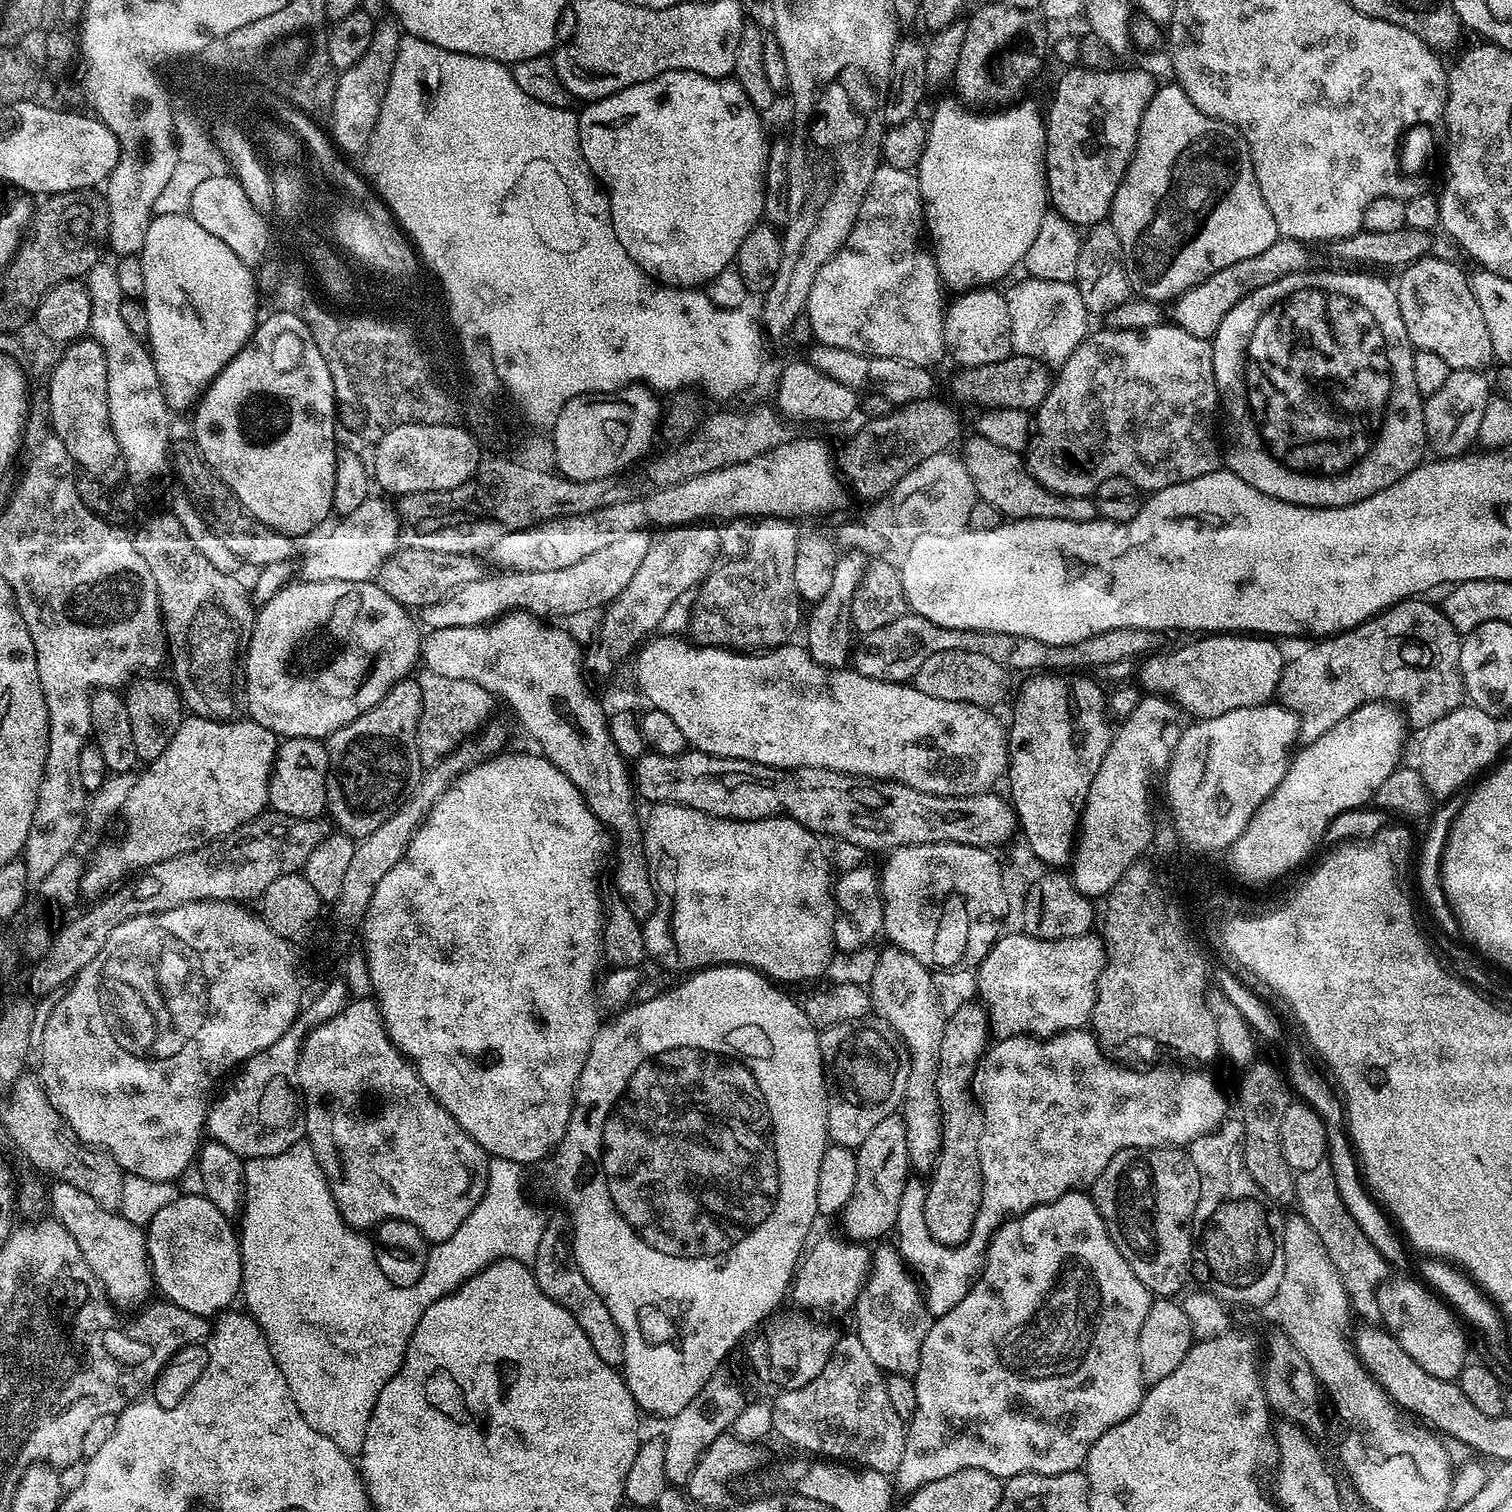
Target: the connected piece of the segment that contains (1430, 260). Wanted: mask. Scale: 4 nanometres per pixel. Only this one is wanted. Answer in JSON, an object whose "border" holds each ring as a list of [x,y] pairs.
{"border":[[[1429,254],[1422,260],[1415,260],[1401,272],[1404,273],[1400,276],[1400,284],[1398,283],[1400,309],[1404,325],[1411,330],[1411,339],[1423,349],[1440,355],[1448,363],[1449,369],[1483,369],[1485,367],[1483,364],[1492,356],[1492,343],[1490,330],[1486,330],[1486,318],[1482,318],[1482,310],[1472,293],[1469,273],[1467,271],[1464,273],[1458,265],[1451,264],[1448,260],[1439,260],[1436,254]]]}

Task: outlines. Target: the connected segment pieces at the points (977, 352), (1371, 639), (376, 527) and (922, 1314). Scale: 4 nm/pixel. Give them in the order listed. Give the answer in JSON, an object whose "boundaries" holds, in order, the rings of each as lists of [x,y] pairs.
{"boundaries":[[[[984,286],[965,300],[956,300],[947,305],[944,313],[944,342],[947,351],[957,360],[957,365],[977,368],[983,364],[993,364],[1013,355],[1012,323],[1008,309],[1007,295],[992,286]]],[[[1427,599],[1401,600],[1365,624],[1341,631],[1344,640],[1333,635],[1336,644],[1328,643],[1326,638],[1312,644],[1316,650],[1316,660],[1312,660],[1312,672],[1316,672],[1312,680],[1316,680],[1316,684],[1312,684],[1312,708],[1308,708],[1308,712],[1312,712],[1312,736],[1320,736],[1330,730],[1330,726],[1342,722],[1342,718],[1346,718],[1346,714],[1350,714],[1359,704],[1387,702],[1399,706],[1406,713],[1407,723],[1411,727],[1413,724],[1420,730],[1427,730],[1434,722],[1438,722],[1438,718],[1465,703],[1464,679],[1460,673],[1461,633],[1444,617],[1437,605],[1435,608],[1424,600]]],[[[370,498],[348,516],[343,517],[328,532],[324,546],[316,557],[298,568],[299,579],[303,582],[362,582],[372,580],[383,564],[397,551],[396,539],[401,539],[402,527],[397,509],[384,500]]],[[[881,1243],[879,1245],[881,1248],[877,1252],[873,1251],[870,1256],[870,1275],[867,1277],[866,1287],[862,1292],[864,1308],[860,1309],[856,1316],[857,1329],[855,1328],[855,1331],[859,1335],[866,1354],[870,1354],[873,1363],[881,1372],[912,1378],[920,1368],[920,1347],[928,1333],[930,1313],[925,1293],[914,1279],[913,1273],[906,1267],[899,1251],[891,1243],[890,1245],[883,1244]]]]}

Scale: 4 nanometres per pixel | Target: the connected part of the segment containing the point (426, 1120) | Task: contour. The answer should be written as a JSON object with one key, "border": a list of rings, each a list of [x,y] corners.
{"border":[[[349,999],[347,1004],[337,1016],[330,1018],[325,1024],[319,1025],[308,1033],[304,1040],[302,1055],[299,1057],[298,1067],[295,1069],[295,1079],[298,1081],[299,1091],[302,1093],[302,1103],[304,1109],[304,1126],[306,1129],[307,1143],[312,1145],[314,1154],[322,1166],[322,1170],[334,1170],[336,1160],[352,1160],[348,1158],[352,1152],[356,1152],[356,1162],[366,1160],[366,1154],[370,1162],[376,1164],[376,1216],[383,1222],[385,1220],[405,1220],[411,1224],[418,1224],[425,1229],[440,1228],[440,1236],[447,1238],[466,1222],[466,1218],[488,1191],[488,1161],[490,1159],[487,1152],[462,1130],[462,1126],[452,1117],[444,1107],[432,1097],[428,1087],[420,1080],[415,1067],[401,1056],[396,1047],[392,1045],[384,1031],[384,1022],[380,1019],[380,1010],[375,999],[354,1000]]]}

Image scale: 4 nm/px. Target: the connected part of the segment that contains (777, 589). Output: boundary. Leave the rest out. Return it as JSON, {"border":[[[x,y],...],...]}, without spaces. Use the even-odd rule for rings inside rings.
{"border":[[[764,518],[749,538],[748,553],[741,560],[732,560],[729,564],[717,563],[695,589],[690,600],[690,612],[687,631],[692,632],[691,639],[700,646],[711,646],[716,650],[771,650],[781,647],[793,639],[792,631],[801,627],[800,607],[802,601],[796,594],[794,582],[794,554],[798,528],[788,518]],[[712,615],[712,620],[703,620],[700,616]]]}

